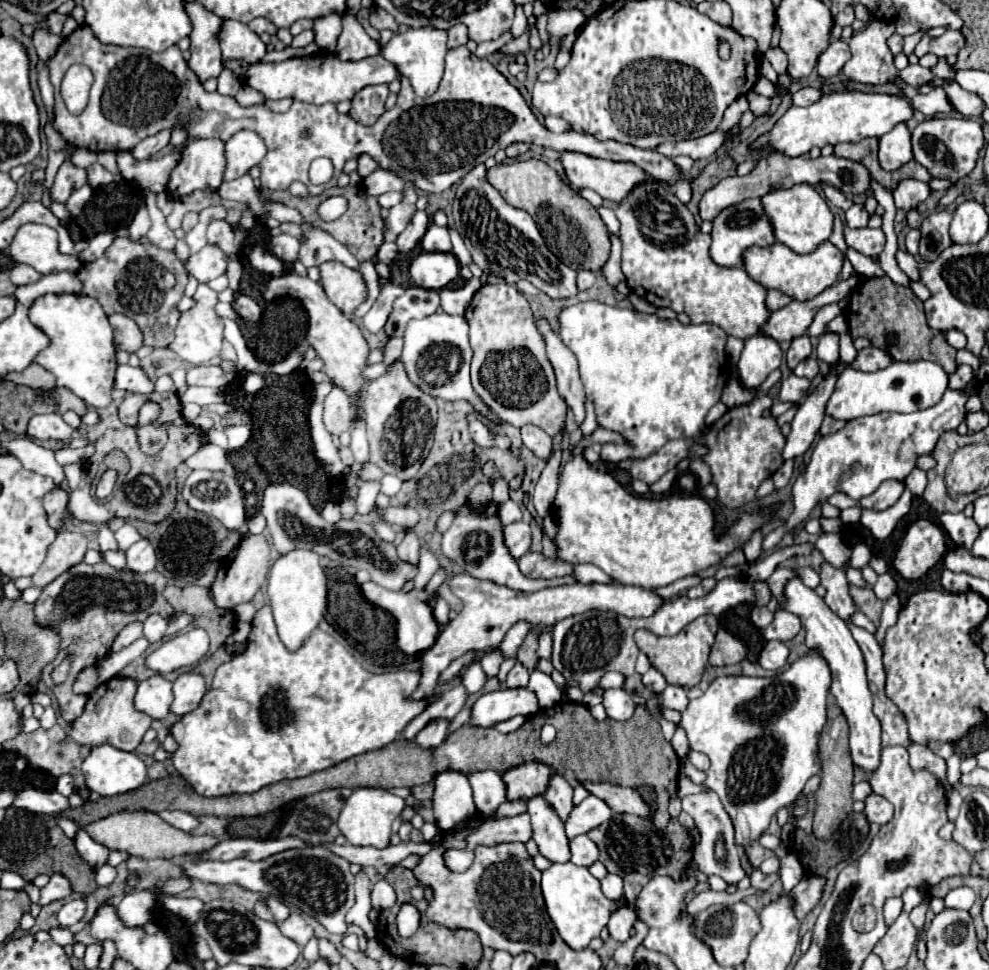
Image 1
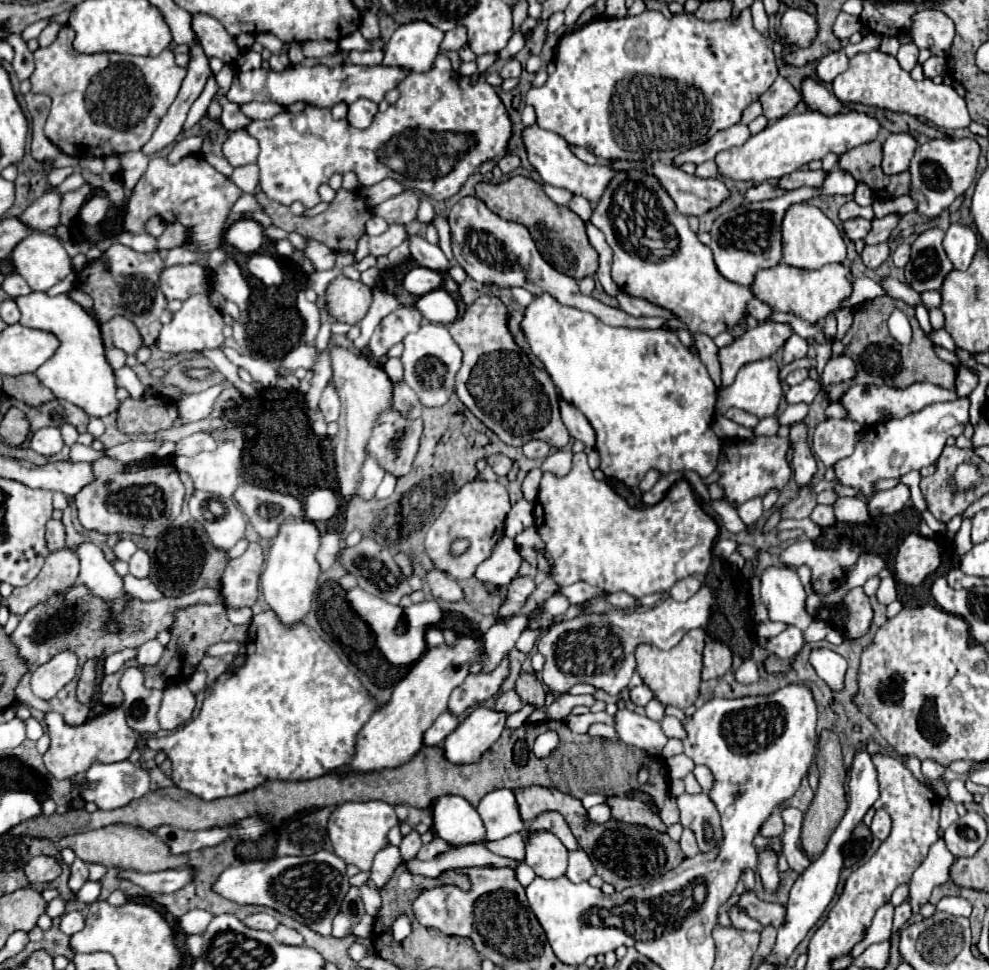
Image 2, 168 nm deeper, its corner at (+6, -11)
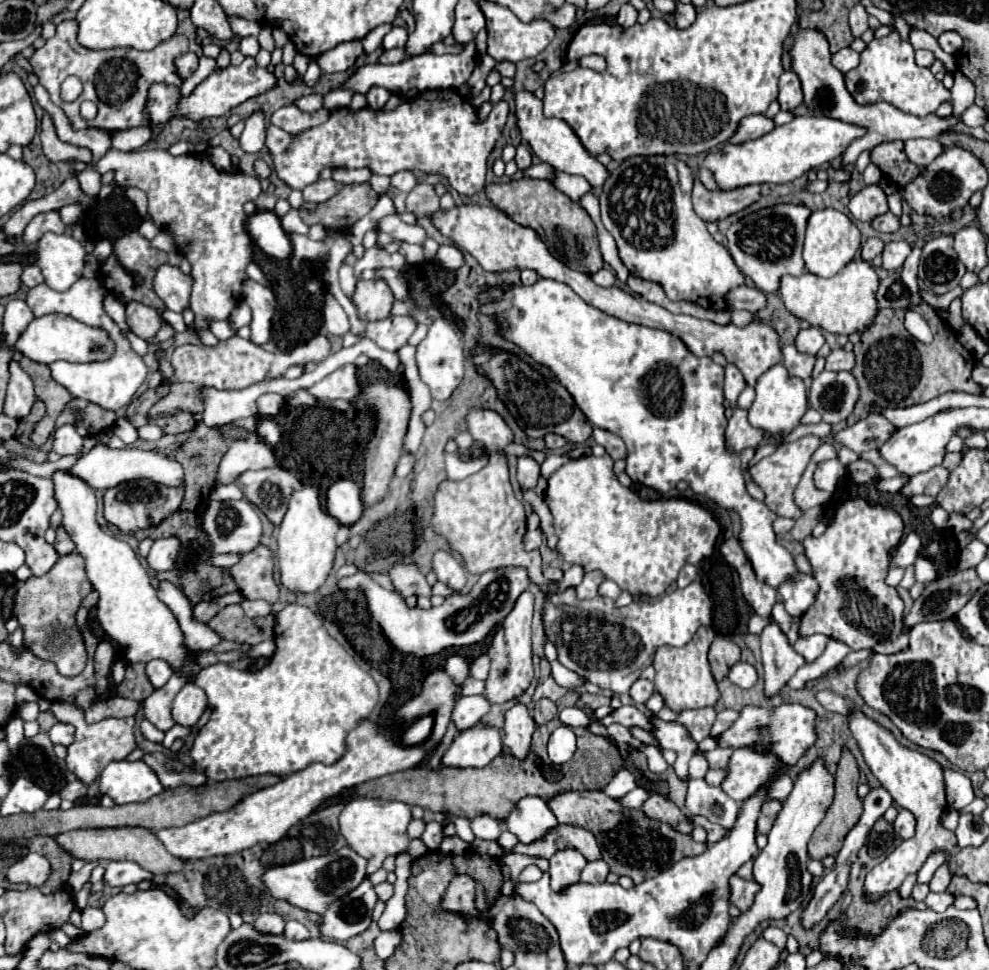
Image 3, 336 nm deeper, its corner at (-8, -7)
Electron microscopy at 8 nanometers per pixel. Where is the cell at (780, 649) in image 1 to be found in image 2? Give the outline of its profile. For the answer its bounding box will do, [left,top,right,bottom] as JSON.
[735,661,761,683]

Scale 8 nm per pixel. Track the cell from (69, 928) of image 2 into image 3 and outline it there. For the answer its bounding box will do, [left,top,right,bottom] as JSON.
[81,907,105,933]

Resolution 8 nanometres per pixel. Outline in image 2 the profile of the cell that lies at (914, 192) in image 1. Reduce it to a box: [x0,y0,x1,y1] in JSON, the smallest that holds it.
[865,213,901,245]

